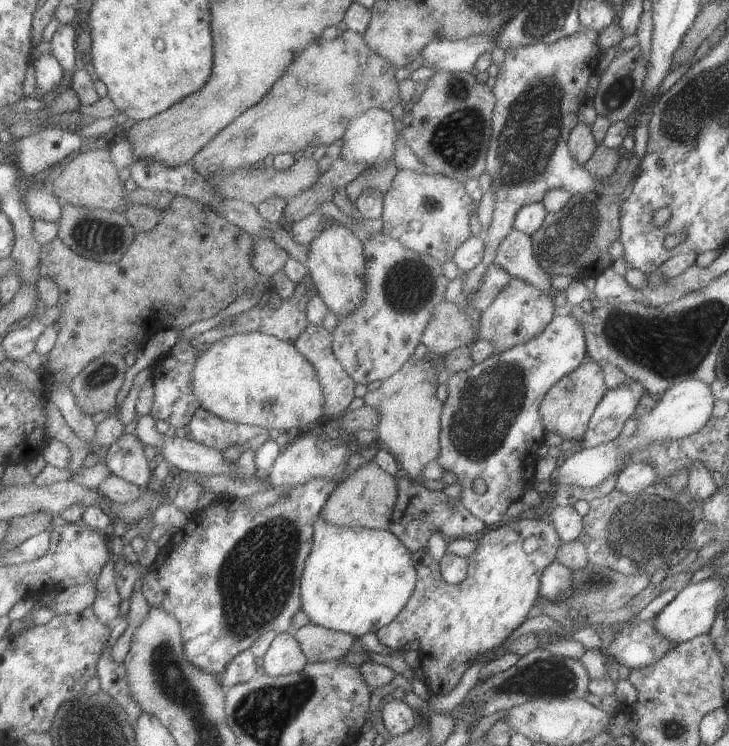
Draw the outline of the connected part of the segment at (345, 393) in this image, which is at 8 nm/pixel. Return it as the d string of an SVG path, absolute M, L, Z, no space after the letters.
M317 294L311 298L311 303L308 305L308 320L310 321L307 326L306 332L303 332L302 336L299 336L298 340L295 340L295 347L315 366L317 370L319 380L322 381L323 392L326 396L326 412L327 415L341 416L344 415L349 408L349 404L355 400L355 388L357 383L339 361L339 358L334 352L334 334L329 332L321 326L323 320L327 318L330 309L323 301L323 298Z

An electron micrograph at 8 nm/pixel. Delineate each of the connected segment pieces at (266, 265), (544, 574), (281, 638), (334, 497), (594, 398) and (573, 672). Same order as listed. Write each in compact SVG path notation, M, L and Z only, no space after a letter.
M254 238L255 268L265 276L272 277L274 274L284 272L287 262L292 258L291 254L278 246L271 238Z
M556 561L551 562L546 568L543 568L539 580L539 594L549 602L555 605L563 605L565 598L561 600L561 592L567 592L573 588L573 578L571 570L558 564Z
M281 632L265 654L263 667L269 676L284 676L302 672L309 662L294 632Z
M375 460L368 461L363 468L349 474L331 494L325 508L320 513L325 520L335 526L350 528L385 529L392 523L395 504L399 502L399 482L393 474L388 474Z
M597 362L581 364L569 374L565 374L551 386L539 404L539 418L543 422L546 433L551 432L559 436L565 445L581 441L585 430L587 430L591 414L607 390L603 372Z
M538 646L525 656L521 656L507 670L486 679L478 680L462 702L447 713L452 714L455 720L459 720L459 716L463 716L467 708L475 708L473 712L477 716L487 716L500 710L507 711L513 706L531 700L574 700L577 698L586 700L587 693L589 693L587 689L589 681L581 662L552 656L542 646Z

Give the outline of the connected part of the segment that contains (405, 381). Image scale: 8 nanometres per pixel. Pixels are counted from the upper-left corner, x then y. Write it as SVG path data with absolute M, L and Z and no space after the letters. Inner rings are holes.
M412 357L394 376L363 398L366 405L381 412L381 424L377 431L379 439L397 458L402 473L407 473L413 480L422 481L427 464L439 460L442 455L444 402L437 396L438 373L439 370L431 362Z

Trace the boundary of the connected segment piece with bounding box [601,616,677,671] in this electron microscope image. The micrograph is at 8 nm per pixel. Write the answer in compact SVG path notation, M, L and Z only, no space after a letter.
M656 616L647 620L633 618L629 622L611 624L613 639L606 647L601 647L604 656L613 658L615 663L623 665L629 671L659 660L677 644L669 642L663 634L657 632L655 621Z

